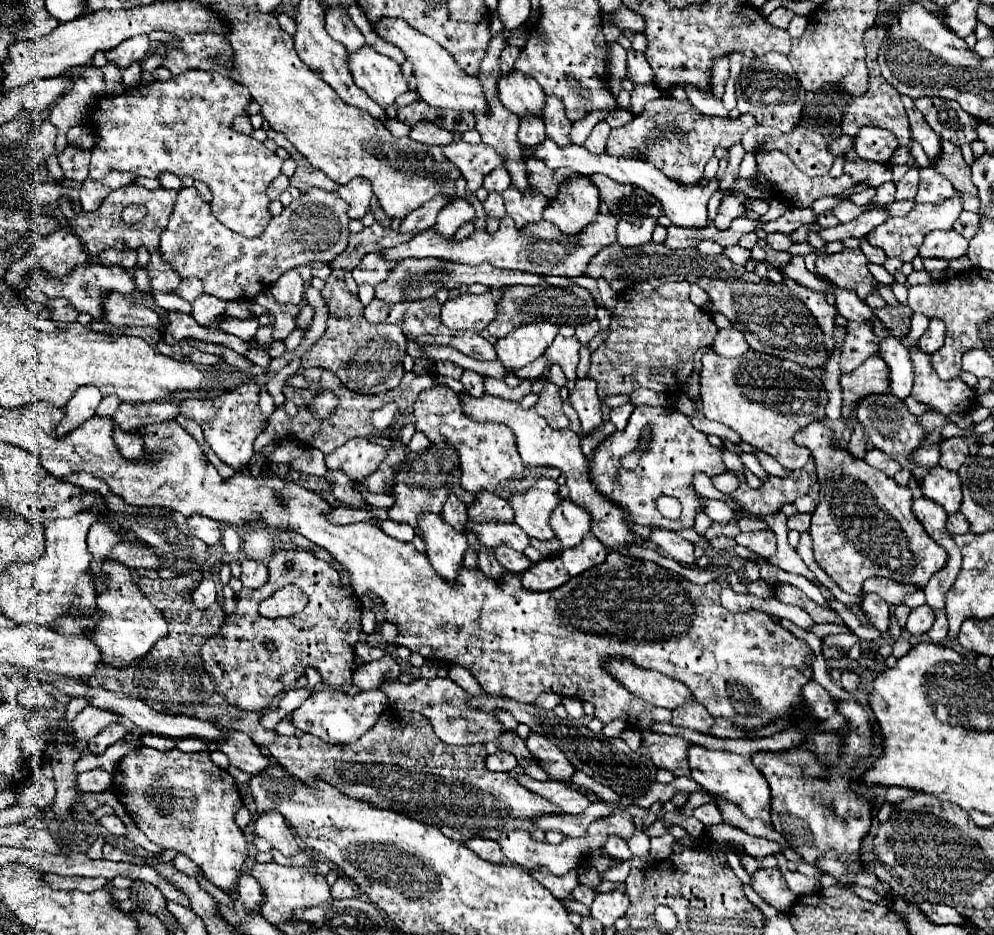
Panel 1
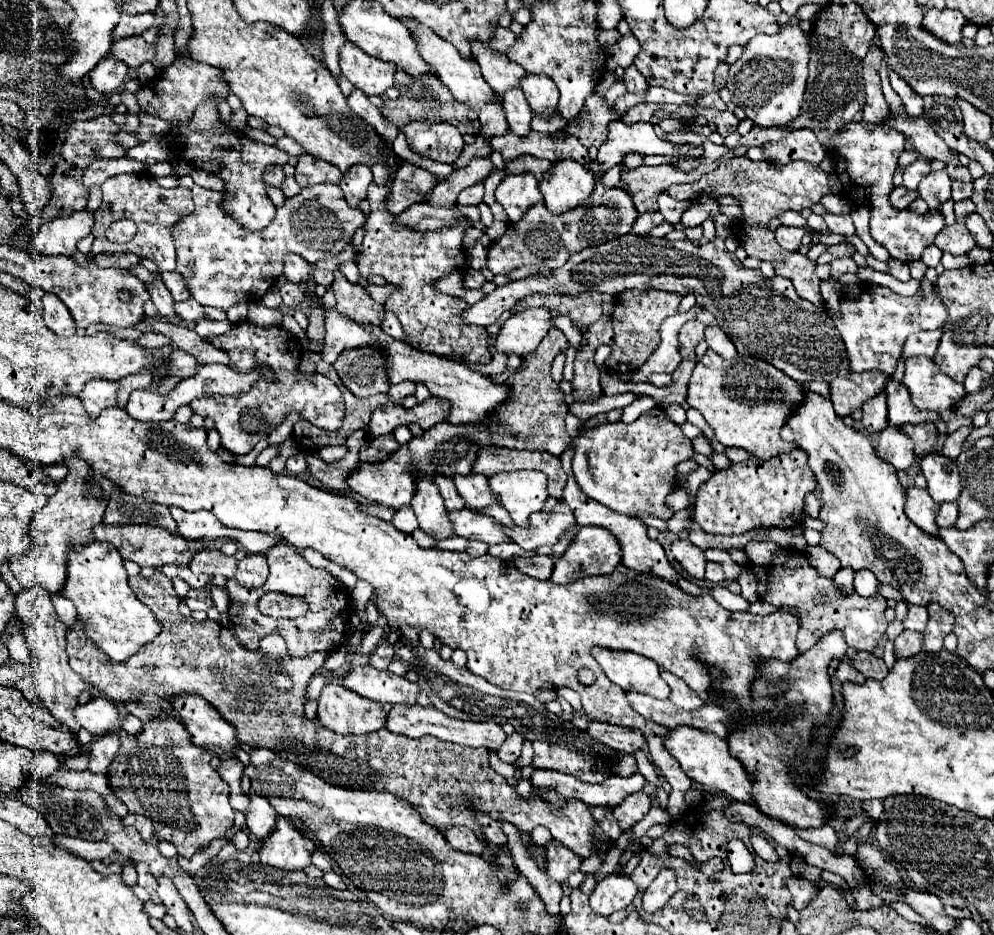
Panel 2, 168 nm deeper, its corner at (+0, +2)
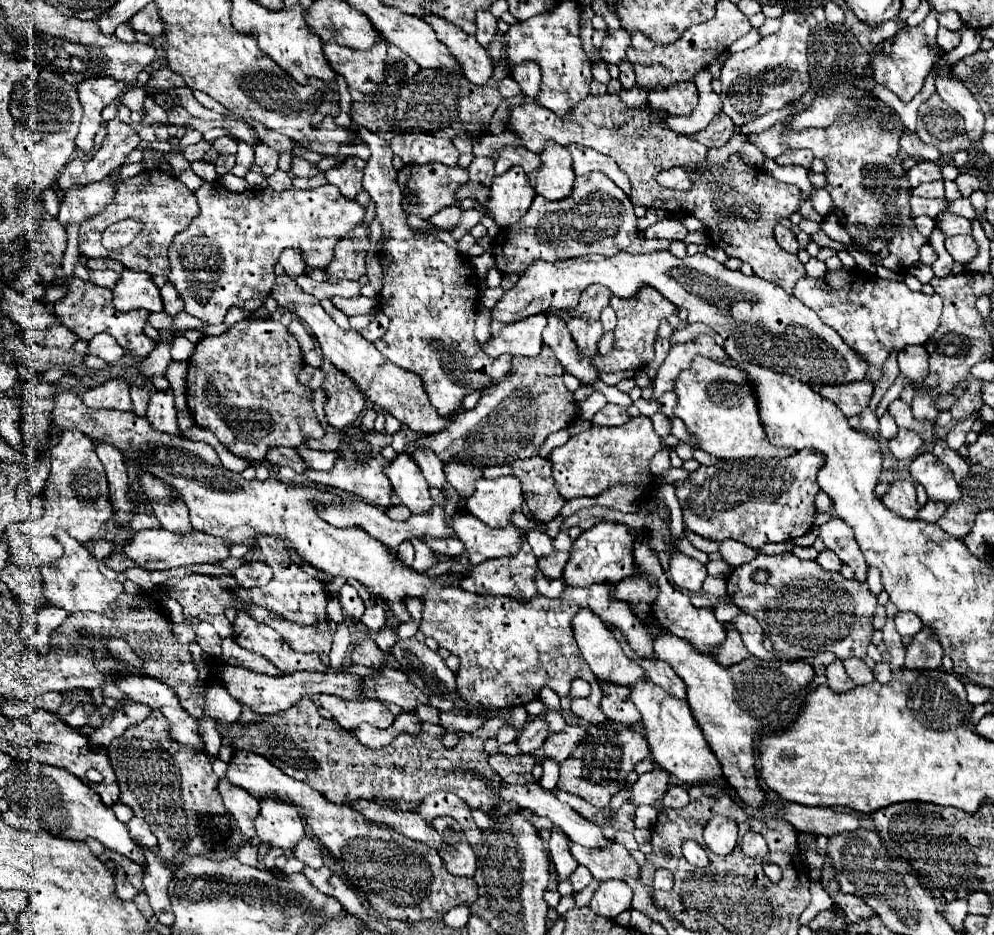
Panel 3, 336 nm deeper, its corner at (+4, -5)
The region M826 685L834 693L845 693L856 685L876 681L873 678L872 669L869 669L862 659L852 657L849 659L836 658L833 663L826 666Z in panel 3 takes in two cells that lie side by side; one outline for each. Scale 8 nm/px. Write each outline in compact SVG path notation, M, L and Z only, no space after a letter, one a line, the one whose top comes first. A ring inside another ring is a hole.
M856 657L844 659L843 666L845 666L847 675L855 681L856 685L876 681L873 678L872 669L869 669L862 659Z
M836 658L833 663L826 667L824 674L827 678L826 685L829 685L834 693L845 693L845 691L849 691L856 686L855 681L847 675L842 659Z

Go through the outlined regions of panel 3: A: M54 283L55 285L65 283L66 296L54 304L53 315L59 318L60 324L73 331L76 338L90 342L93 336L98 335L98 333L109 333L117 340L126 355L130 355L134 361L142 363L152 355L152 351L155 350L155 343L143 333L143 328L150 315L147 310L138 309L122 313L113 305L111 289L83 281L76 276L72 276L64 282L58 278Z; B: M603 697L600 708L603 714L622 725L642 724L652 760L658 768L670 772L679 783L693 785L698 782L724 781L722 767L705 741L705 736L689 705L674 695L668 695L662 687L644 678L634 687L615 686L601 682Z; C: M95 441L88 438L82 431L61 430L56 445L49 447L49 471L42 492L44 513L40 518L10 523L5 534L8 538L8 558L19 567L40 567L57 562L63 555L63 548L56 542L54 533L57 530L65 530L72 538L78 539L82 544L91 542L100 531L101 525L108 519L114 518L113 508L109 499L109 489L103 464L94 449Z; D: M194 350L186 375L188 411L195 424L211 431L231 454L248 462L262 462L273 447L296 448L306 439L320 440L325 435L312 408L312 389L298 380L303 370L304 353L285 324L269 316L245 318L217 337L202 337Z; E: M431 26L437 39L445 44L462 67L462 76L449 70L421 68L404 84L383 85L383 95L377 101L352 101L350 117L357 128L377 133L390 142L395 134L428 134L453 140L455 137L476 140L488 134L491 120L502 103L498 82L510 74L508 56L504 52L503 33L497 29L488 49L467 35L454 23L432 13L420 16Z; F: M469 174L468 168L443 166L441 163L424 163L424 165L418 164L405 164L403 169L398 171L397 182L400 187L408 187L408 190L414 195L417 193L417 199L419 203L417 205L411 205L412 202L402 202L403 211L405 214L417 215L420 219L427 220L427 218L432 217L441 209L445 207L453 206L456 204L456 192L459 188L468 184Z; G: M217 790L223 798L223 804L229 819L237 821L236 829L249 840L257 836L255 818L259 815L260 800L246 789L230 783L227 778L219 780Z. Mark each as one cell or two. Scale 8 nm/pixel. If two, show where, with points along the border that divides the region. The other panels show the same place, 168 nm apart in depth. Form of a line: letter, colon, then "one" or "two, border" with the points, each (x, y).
A: one
B: two, border (630, 688), (629, 698), (638, 711), (642, 723)
C: one
D: one
E: two, border (486, 49), (493, 60), (493, 73), (488, 81), (479, 85), (462, 76)
F: one
G: one

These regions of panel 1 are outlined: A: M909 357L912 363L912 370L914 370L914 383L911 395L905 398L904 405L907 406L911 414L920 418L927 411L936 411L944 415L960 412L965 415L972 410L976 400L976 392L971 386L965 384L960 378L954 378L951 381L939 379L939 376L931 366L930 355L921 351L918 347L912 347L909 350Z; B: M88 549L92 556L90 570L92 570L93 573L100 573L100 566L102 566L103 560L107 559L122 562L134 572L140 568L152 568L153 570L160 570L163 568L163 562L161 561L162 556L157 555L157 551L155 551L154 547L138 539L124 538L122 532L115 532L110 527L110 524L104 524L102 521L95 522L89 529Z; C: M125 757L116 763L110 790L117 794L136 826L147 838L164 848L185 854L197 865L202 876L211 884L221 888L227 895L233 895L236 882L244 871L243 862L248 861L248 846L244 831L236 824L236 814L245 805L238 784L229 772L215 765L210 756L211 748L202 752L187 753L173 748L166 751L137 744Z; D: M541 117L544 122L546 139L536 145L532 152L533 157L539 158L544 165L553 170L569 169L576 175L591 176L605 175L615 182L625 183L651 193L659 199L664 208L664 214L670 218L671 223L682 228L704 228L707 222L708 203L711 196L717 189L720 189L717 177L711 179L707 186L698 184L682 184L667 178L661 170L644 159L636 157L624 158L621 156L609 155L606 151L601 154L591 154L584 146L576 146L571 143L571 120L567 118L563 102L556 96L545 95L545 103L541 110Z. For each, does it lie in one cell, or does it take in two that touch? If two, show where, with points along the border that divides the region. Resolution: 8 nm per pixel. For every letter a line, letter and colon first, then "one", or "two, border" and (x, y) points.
A: two, border (910, 395), (920, 402), (925, 402), (935, 410)
B: one
C: one
D: two, border (546, 138), (548, 137), (562, 146), (572, 143)

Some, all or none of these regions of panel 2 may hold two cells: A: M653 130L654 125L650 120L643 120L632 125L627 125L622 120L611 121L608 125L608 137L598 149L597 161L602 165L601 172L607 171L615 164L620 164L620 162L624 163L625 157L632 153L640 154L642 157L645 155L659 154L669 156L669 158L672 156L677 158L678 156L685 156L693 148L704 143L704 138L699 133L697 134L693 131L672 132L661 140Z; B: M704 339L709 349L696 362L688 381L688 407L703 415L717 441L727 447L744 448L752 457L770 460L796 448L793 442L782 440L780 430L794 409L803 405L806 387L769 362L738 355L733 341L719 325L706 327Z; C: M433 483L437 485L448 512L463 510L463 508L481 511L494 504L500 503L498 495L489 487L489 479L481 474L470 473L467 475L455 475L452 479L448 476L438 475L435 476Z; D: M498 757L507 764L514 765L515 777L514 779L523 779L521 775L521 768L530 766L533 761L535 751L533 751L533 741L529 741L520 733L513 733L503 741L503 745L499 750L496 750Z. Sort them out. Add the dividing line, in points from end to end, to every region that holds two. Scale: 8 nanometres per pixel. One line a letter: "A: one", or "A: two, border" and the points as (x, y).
A: two, border (663, 139), (669, 139), (674, 142), (687, 142), (695, 146)
B: two, border (709, 349), (712, 349), (724, 359), (732, 359), (738, 356)
C: two, border (452, 478), (456, 490), (466, 507)
D: two, border (524, 738), (520, 747), (520, 753), (514, 764)

